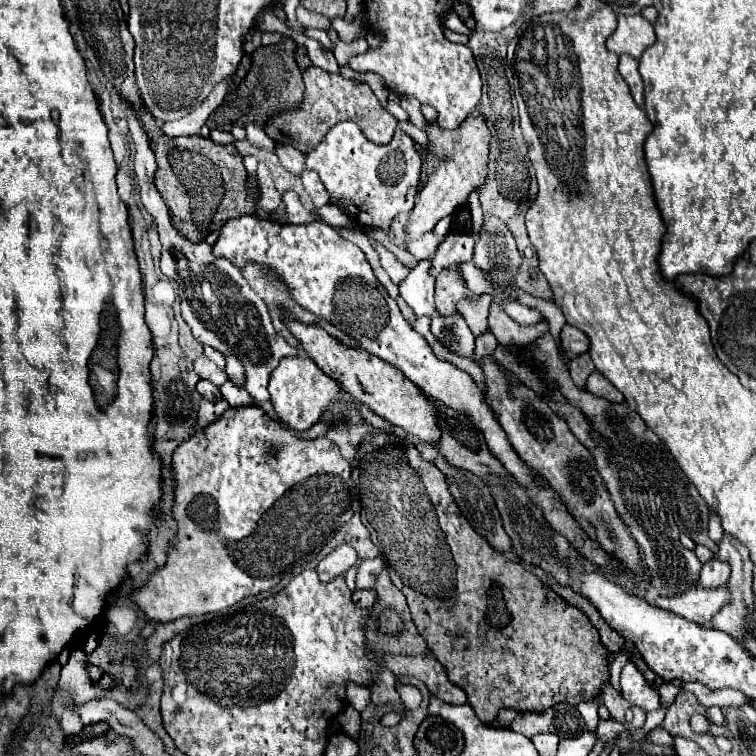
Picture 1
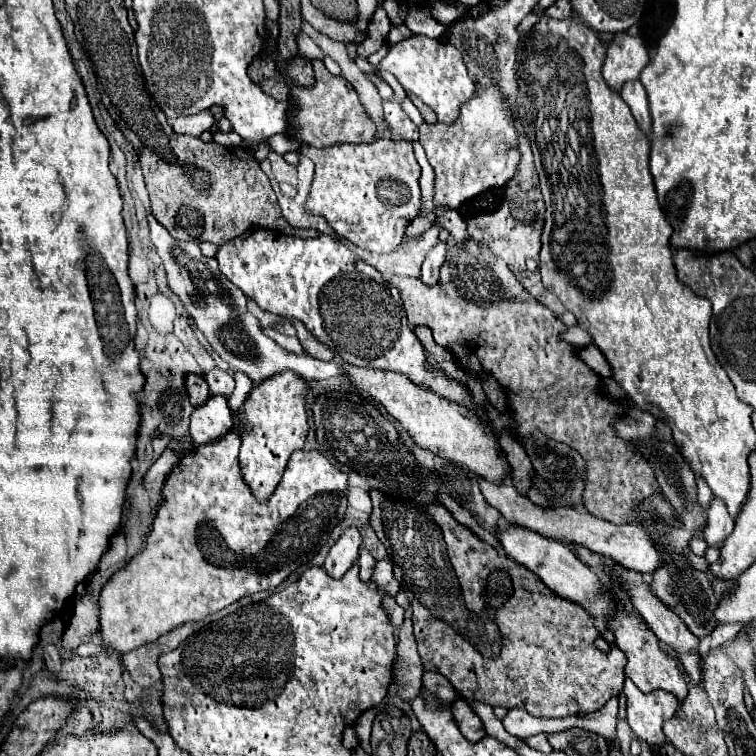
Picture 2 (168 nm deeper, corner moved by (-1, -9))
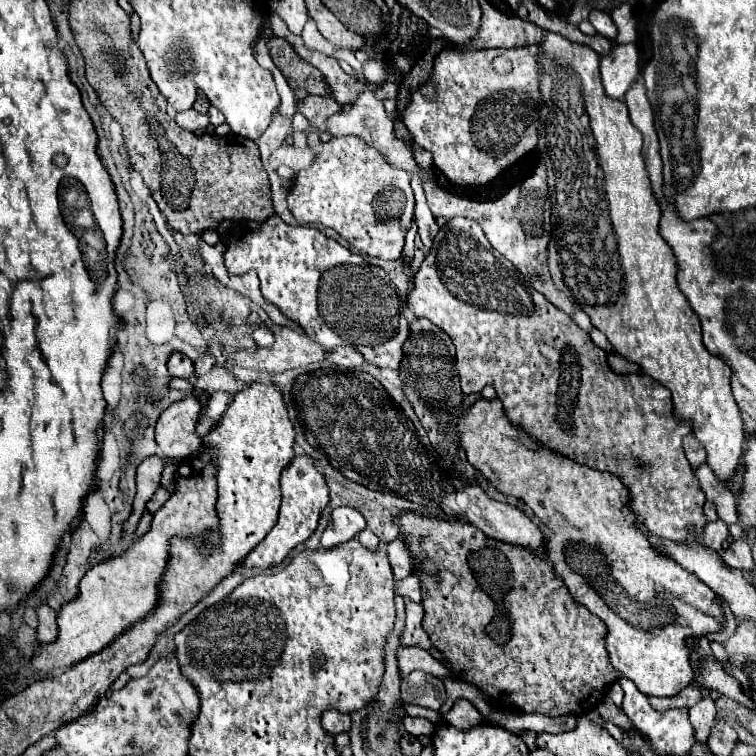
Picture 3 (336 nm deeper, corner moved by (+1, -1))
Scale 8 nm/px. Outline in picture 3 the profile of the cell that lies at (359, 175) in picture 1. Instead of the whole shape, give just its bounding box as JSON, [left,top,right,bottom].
[288,131,414,259]

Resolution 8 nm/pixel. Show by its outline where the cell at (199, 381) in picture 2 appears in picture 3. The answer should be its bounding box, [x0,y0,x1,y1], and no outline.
[168,353,194,379]

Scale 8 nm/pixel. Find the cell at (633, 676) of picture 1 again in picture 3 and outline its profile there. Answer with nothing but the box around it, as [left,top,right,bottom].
[618,677,694,755]

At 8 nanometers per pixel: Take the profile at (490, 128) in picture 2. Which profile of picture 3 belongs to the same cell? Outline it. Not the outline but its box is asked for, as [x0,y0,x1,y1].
[404,47,540,185]

